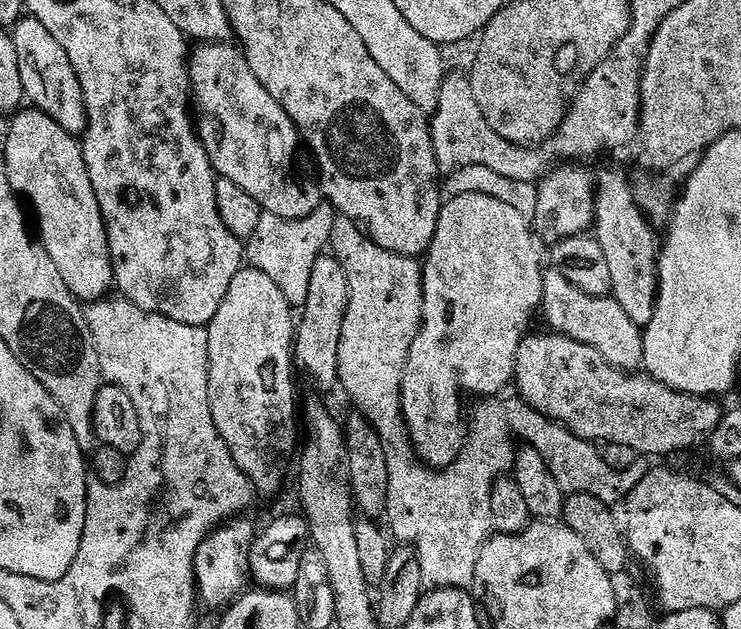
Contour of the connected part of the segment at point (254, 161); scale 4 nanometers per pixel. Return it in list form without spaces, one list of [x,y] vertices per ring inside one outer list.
[[[200,42],[191,49],[188,58],[188,73],[192,79],[192,104],[194,105],[194,123],[200,134],[200,141],[204,144],[206,154],[210,158],[212,168],[217,177],[222,180],[234,182],[234,186],[242,186],[242,190],[246,190],[246,194],[250,194],[250,198],[254,198],[254,202],[258,202],[264,212],[276,214],[279,218],[288,220],[304,219],[322,203],[319,195],[312,196],[312,192],[308,188],[303,188],[298,181],[292,177],[292,159],[296,156],[296,140],[298,144],[298,133],[296,125],[286,114],[286,110],[282,110],[282,106],[278,102],[274,102],[274,98],[270,94],[270,90],[266,90],[266,86],[262,86],[262,82],[258,82],[258,78],[254,74],[254,70],[250,70],[250,62],[244,56],[243,51],[235,43],[232,42]]]

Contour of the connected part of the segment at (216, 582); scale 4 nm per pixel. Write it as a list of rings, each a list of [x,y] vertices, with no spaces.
[[[233,519],[224,522],[211,535],[202,542],[196,556],[196,590],[199,599],[208,608],[229,607],[245,591],[244,583],[250,580],[251,556],[250,549],[258,535],[255,528],[248,520]]]

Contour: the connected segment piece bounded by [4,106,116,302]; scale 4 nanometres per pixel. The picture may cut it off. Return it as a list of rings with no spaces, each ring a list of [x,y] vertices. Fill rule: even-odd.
[[[28,106],[15,114],[4,140],[7,187],[23,197],[30,208],[32,203],[40,223],[39,239],[50,258],[54,258],[54,266],[62,270],[62,278],[66,278],[66,286],[72,295],[81,302],[105,299],[116,275],[112,269],[108,228],[104,225],[102,210],[86,170],[81,141],[36,108]]]

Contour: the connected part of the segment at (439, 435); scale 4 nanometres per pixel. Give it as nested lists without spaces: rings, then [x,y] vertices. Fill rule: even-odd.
[[[470,193],[454,196],[443,201],[440,217],[438,218],[438,230],[432,239],[432,245],[428,247],[428,251],[422,260],[423,267],[423,283],[424,283],[424,316],[423,324],[420,327],[420,332],[412,347],[410,348],[408,365],[410,369],[405,372],[402,378],[402,386],[400,387],[400,410],[403,416],[403,427],[406,429],[407,438],[410,441],[412,448],[417,456],[424,464],[431,468],[446,468],[453,464],[458,458],[460,452],[466,443],[466,420],[464,424],[464,392],[473,392],[477,398],[496,398],[505,390],[507,384],[511,385],[514,380],[516,370],[516,355],[520,349],[521,333],[508,332],[496,344],[496,349],[493,350],[492,356],[484,356],[481,360],[475,360],[472,357],[472,352],[468,348],[456,348],[455,336],[459,332],[468,332],[475,326],[476,320],[485,320],[488,324],[520,324],[532,311],[539,309],[544,303],[544,274],[546,265],[540,257],[540,248],[542,249],[541,241],[538,239],[533,225],[530,220],[523,217],[522,214],[514,210],[514,207],[500,202],[496,198],[487,197],[486,194]]]

